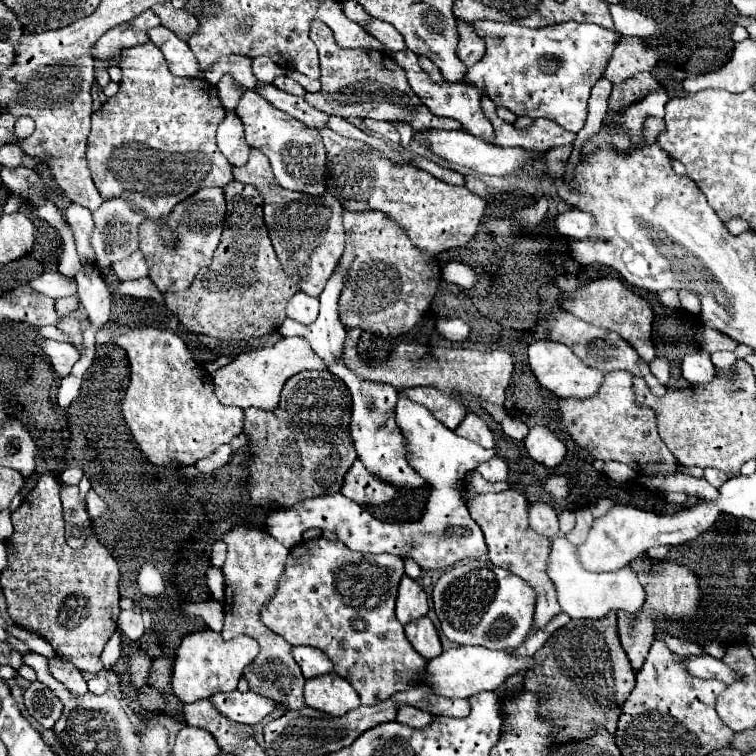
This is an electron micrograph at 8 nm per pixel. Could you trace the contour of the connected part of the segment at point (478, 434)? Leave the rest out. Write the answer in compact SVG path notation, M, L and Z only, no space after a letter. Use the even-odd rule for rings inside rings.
M469 413L469 415L461 421L461 425L455 429L455 433L461 435L461 437L465 437L465 439L471 439L471 441L479 443L479 445L485 447L485 449L491 449L491 447L493 447L493 435L491 435L489 427L485 425L485 421L481 421L481 419L479 419L477 415L473 415L473 413Z

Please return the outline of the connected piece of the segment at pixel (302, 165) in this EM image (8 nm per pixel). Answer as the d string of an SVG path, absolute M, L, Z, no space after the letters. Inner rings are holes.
M243 89L243 95L235 107L235 113L241 117L245 125L247 143L269 157L275 179L283 189L293 189L293 191L311 193L311 195L321 195L327 191L325 177L323 177L325 149L323 149L323 139L319 129L309 129L301 121L269 105L269 101L265 101L259 93L251 89Z

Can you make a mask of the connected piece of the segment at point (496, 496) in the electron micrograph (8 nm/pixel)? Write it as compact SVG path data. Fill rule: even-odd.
M501 491L501 493L485 493L485 495L475 495L469 501L469 513L475 519L475 523L483 529L487 547L489 547L489 559L491 563L511 569L511 573L519 575L523 581L527 581L535 593L537 593L537 605L535 605L535 627L541 629L549 619L553 619L561 607L557 603L557 593L555 587L547 575L547 557L551 551L551 541L547 537L537 535L527 521L529 515L529 503L527 499L513 491Z

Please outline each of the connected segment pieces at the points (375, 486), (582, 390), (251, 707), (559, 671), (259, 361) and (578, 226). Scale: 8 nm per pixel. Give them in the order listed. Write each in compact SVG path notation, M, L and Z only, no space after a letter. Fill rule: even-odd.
M359 459L349 467L343 479L341 495L357 501L359 505L379 505L387 503L395 495L395 485L375 477Z
M535 341L533 345L529 345L529 367L533 371L533 375L537 377L539 385L549 389L551 393L555 393L557 397L591 397L597 393L605 373L599 369L591 369L587 365L583 365L569 347L561 345L561 343L553 343L553 341Z
M241 691L215 693L215 695L209 697L209 701L215 705L215 709L223 717L227 717L235 723L245 723L245 725L255 725L265 715L279 709L267 697L261 697L261 695L251 693L251 691L247 691L247 693L241 693Z
M609 613L601 621L575 621L573 625L575 627L567 623L557 629L535 653L539 665L527 671L523 689L531 689L533 693L539 689L539 695L543 697L543 703L539 703L539 715L555 725L555 741L583 741L583 737L591 737L597 725L605 725L605 729L615 735L621 707L635 687L635 669L631 667L617 635L617 615Z
M283 337L273 347L265 347L265 349L237 355L229 365L217 369L211 377L213 377L215 395L225 405L237 405L241 409L257 407L257 409L265 409L265 411L271 409L273 411L273 409L277 409L283 383L291 375L295 375L299 371L307 371L307 369L323 371L325 363L311 351L311 347L307 345L307 341L303 337Z
M569 209L555 217L555 229L561 235L573 237L573 239L587 239L593 223L595 219L589 213L583 213L579 209Z

